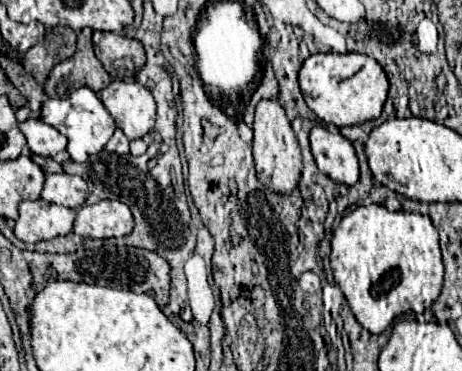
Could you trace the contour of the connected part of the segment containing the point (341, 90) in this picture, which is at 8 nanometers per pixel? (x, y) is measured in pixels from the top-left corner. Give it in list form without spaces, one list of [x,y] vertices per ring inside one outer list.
[[[316,53],[300,69],[300,89],[306,105],[326,123],[336,127],[362,125],[378,119],[388,97],[388,77],[374,57],[362,53]]]

